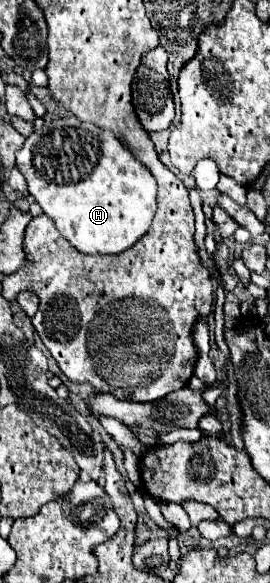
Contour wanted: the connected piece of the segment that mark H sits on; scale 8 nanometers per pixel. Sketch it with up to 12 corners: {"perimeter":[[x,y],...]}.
{"perimeter":[[47,95],[17,153],[29,193],[77,251],[147,233],[153,175],[111,131]]}

